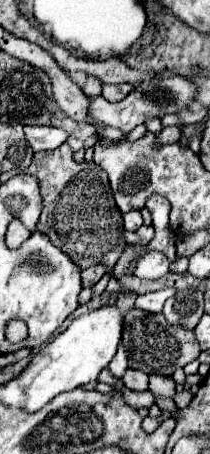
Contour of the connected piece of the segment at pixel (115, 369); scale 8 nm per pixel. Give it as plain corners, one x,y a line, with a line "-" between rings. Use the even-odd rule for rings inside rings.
122,345
118,347
118,353
116,353
116,357
110,361
110,365
108,365
108,369
110,369
110,373
114,375
114,377
122,377
122,373
128,369
128,361
126,361
126,351
122,349

